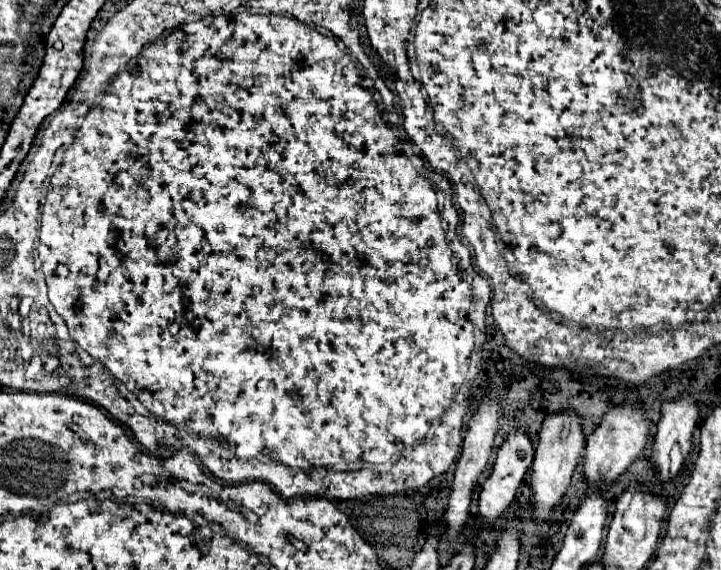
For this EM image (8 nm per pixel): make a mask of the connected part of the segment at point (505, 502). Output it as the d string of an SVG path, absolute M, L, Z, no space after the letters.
M518 428L514 430L504 442L502 446L498 448L498 456L496 456L496 464L494 464L494 470L492 470L492 476L484 482L482 486L482 492L480 492L480 500L478 500L478 508L480 508L480 516L488 522L494 522L498 520L504 512L508 512L510 504L514 502L514 494L516 494L516 488L520 486L520 482L524 480L524 474L526 470L532 466L532 460L534 460L534 446L532 446L532 440L528 436L528 432L524 428Z

